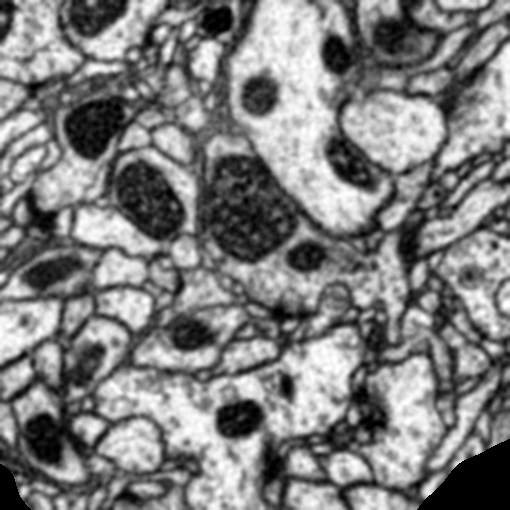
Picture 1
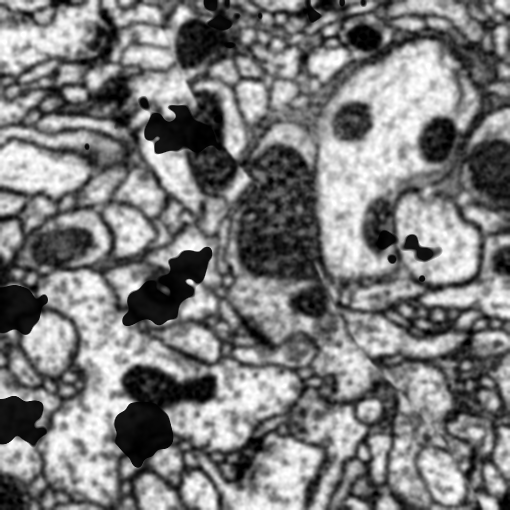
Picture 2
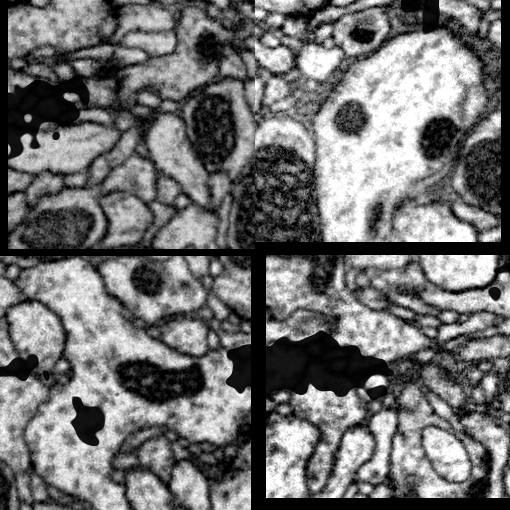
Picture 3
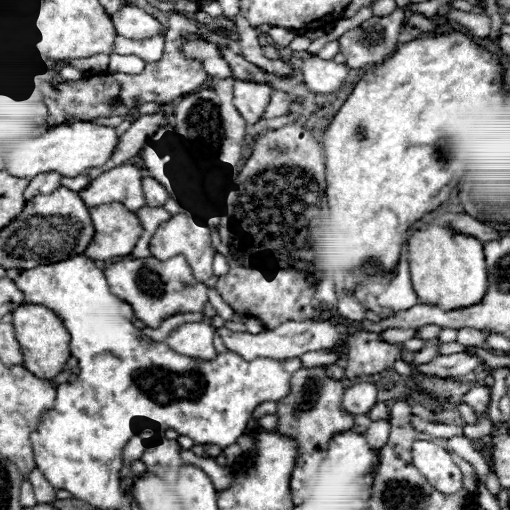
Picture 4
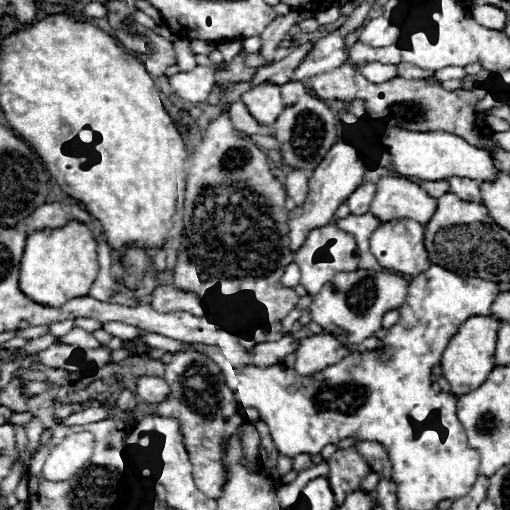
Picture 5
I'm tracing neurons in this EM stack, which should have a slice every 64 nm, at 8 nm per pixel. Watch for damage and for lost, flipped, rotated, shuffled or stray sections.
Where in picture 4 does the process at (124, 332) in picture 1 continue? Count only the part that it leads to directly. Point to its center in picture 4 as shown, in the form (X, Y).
(53, 229)

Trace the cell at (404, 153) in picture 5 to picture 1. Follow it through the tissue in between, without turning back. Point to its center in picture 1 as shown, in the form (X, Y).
(9, 332)

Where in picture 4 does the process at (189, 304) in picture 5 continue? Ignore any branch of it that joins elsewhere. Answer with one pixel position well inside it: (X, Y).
(350, 307)

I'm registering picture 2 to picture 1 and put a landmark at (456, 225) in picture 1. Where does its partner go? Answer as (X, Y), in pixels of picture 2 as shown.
(423, 348)

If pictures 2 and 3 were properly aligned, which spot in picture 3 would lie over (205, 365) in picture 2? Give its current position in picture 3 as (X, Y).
(194, 354)

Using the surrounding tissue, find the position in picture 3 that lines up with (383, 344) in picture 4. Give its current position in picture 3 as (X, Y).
(394, 332)

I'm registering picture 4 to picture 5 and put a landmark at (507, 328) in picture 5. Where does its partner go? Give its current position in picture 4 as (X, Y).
(4, 319)

